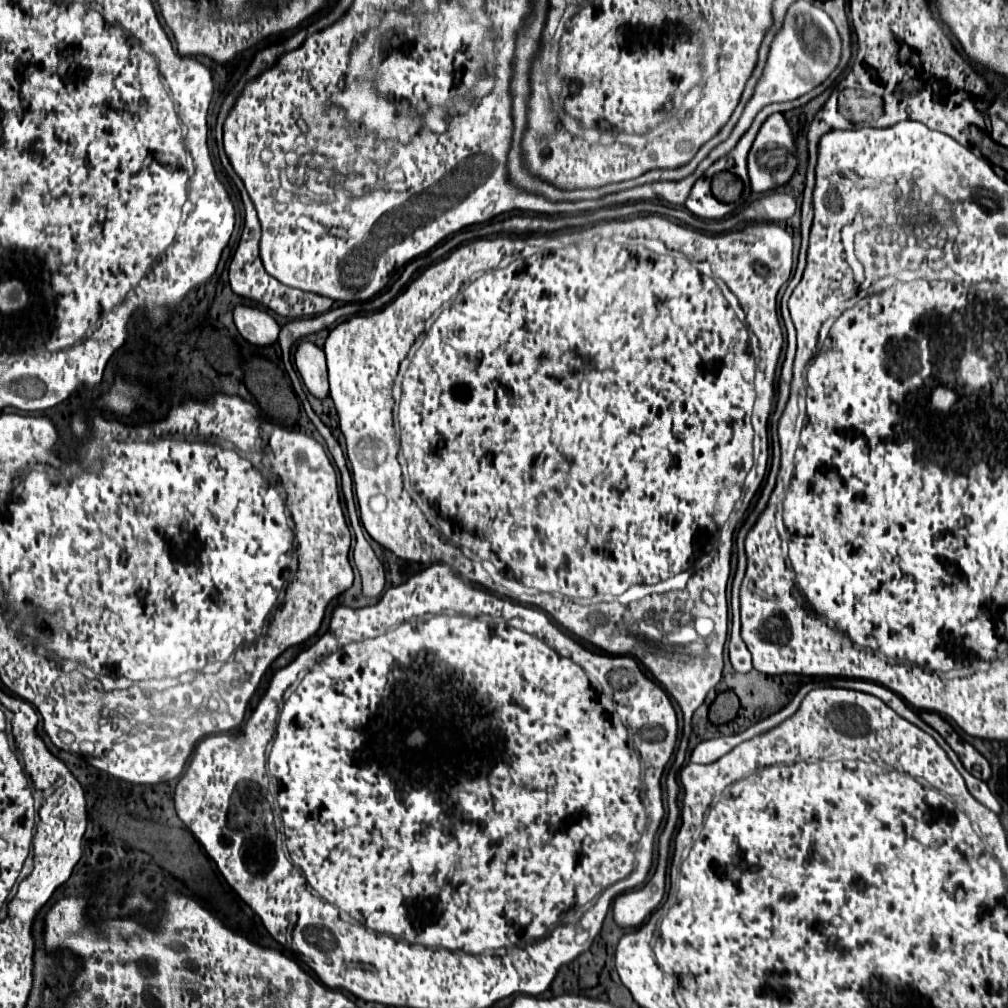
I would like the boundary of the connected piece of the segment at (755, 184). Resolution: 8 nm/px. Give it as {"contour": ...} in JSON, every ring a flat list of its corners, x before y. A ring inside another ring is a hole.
{"contour":[[773,114,767,118,767,122,761,126,753,148,749,152,749,178,753,192,771,192,779,186,785,186,793,174,797,172,799,160,797,160,797,148,795,148,795,136,791,126,787,124,783,114]]}

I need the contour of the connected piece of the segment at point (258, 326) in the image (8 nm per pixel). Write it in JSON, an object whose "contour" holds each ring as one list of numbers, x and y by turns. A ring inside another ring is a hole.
{"contour":[[239,304,233,310,235,324,239,334,255,344,255,346,271,346,277,342,277,334,281,326,275,322,275,318,261,308,253,308,251,304]]}

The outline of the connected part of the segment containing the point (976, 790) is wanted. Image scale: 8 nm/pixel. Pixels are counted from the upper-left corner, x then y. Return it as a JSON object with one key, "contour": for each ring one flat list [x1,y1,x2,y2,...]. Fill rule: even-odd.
{"contour":[[961,768,959,772,961,772,961,776,965,778,969,792,971,792,971,794,981,802,981,804,985,804,987,808,991,808,991,810,995,810,995,812,1001,812,1001,804,999,804,999,800,993,796,993,792,989,790,987,782,977,780,977,778,975,778,975,776,971,776,965,768]]}

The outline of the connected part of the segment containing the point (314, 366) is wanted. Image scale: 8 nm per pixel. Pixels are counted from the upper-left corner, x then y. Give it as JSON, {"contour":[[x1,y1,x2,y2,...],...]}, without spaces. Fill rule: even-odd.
{"contour":[[301,342,295,352,297,370,307,386,307,390,315,398,329,396,329,382,327,382,327,366,325,366,325,352,311,342]]}

